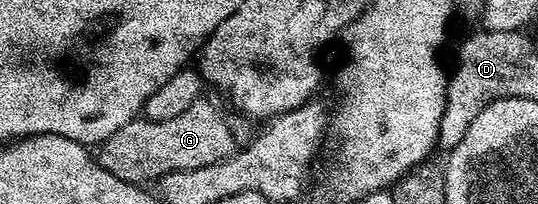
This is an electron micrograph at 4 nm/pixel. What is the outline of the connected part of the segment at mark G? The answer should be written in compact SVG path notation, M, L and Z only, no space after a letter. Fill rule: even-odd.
M202 96L190 104L186 112L171 120L137 120L118 128L114 136L99 143L98 161L103 170L118 176L118 180L148 184L151 178L160 180L175 170L216 163L232 155L237 148L236 134L225 112L214 101Z

